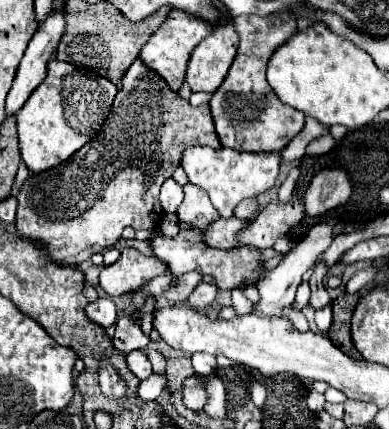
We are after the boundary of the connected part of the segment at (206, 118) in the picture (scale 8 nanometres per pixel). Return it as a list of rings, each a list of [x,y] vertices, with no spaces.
[[[135,60],[123,76],[121,88],[113,100],[113,108],[103,128],[63,164],[41,174],[31,174],[23,182],[17,194],[17,234],[37,242],[55,262],[77,266],[89,260],[93,254],[103,254],[113,248],[121,240],[121,234],[127,226],[133,230],[151,230],[163,216],[159,188],[167,178],[171,178],[173,170],[181,164],[183,150],[189,146],[221,148],[209,106],[191,106],[179,94],[171,92],[153,70],[143,66],[141,60]]]

